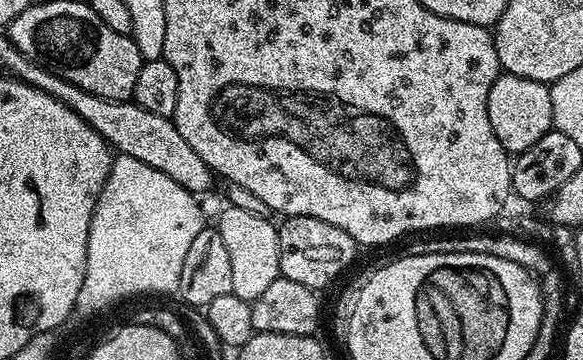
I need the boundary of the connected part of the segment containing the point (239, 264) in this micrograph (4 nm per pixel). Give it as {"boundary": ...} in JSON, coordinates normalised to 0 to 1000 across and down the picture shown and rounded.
{"boundary":[[[393,569],[369,614],[376,653],[383,653],[383,678],[389,686],[389,708],[396,719],[396,797],[410,831],[432,842],[451,819],[453,803],[482,767],[479,742],[479,653],[477,628],[458,606],[417,586],[412,575]]]}

